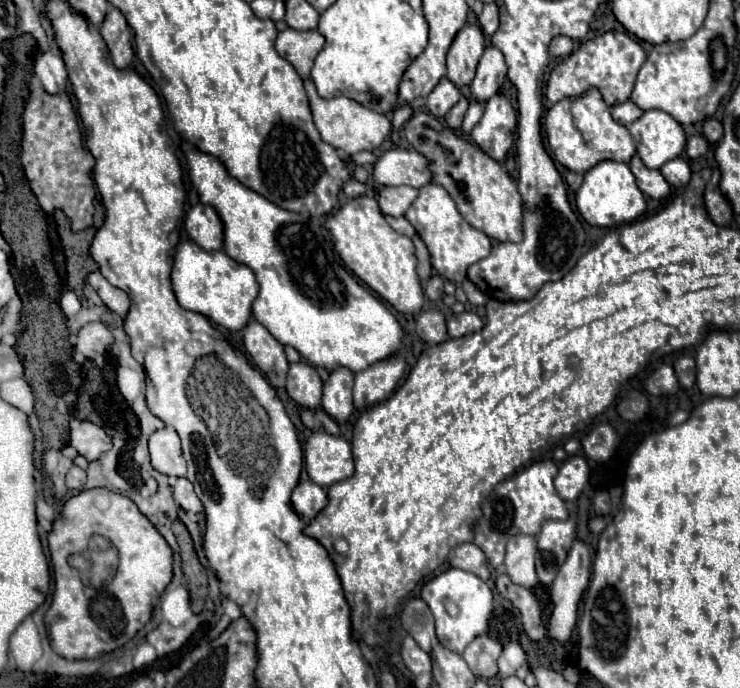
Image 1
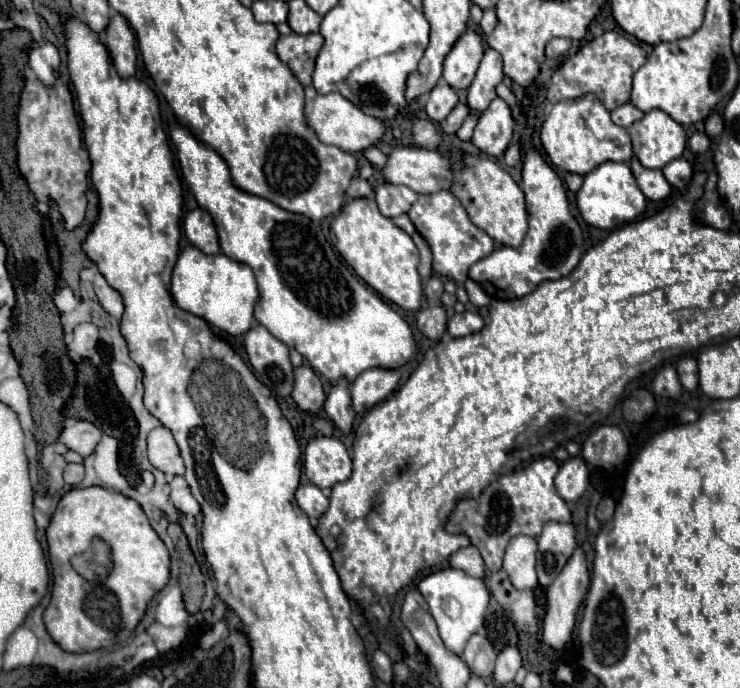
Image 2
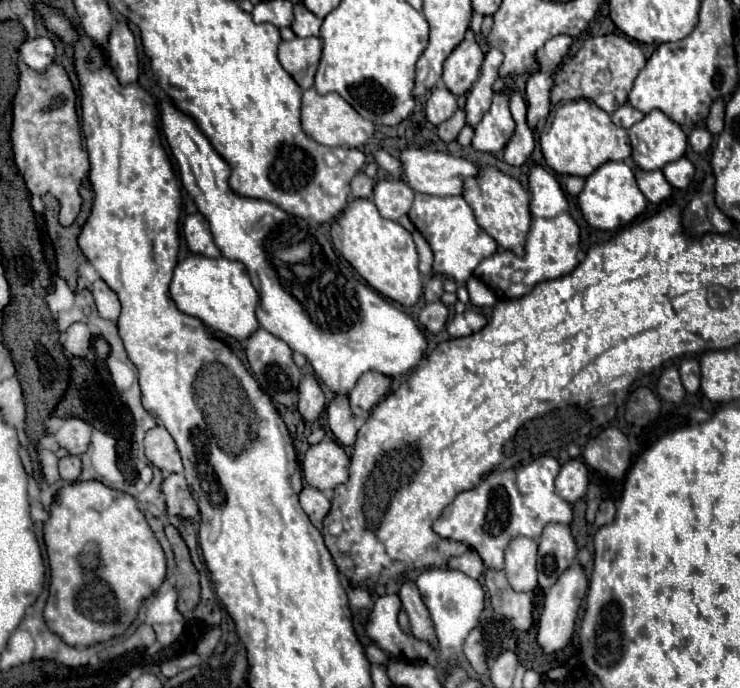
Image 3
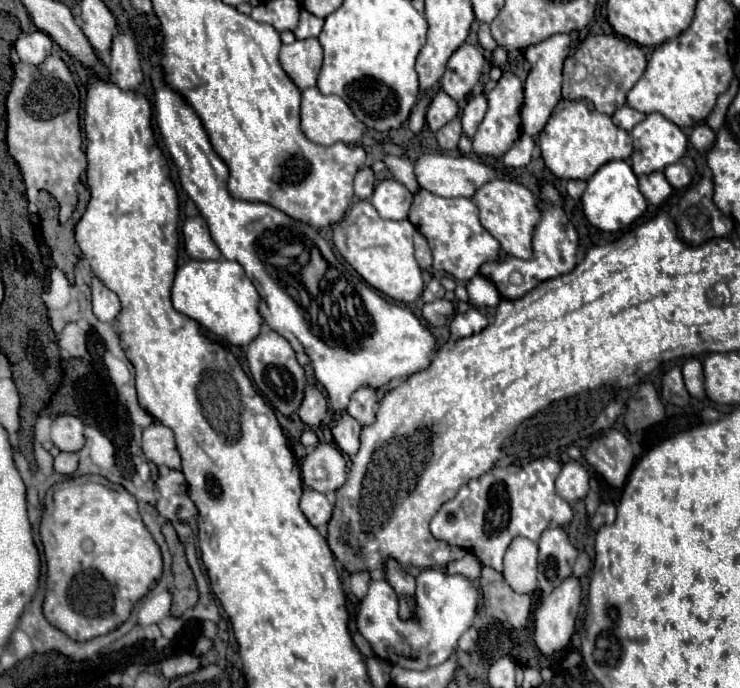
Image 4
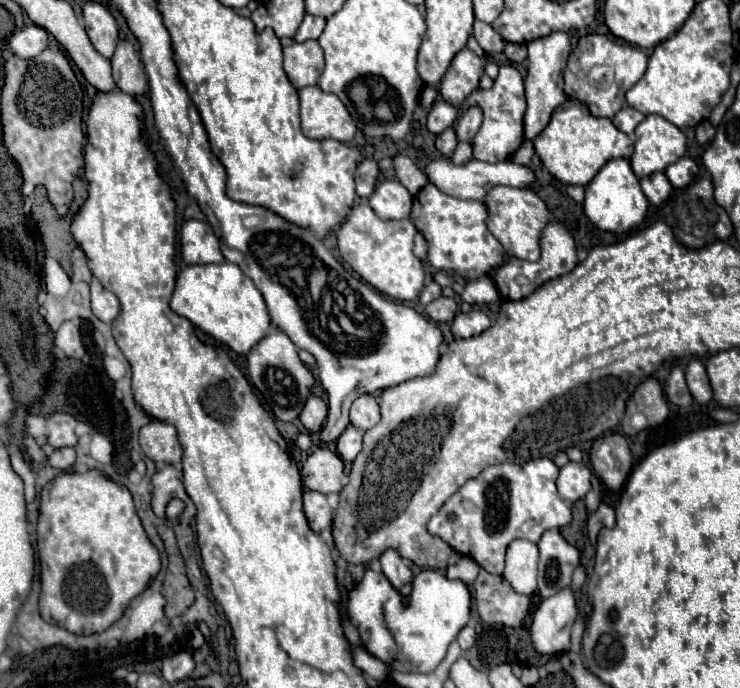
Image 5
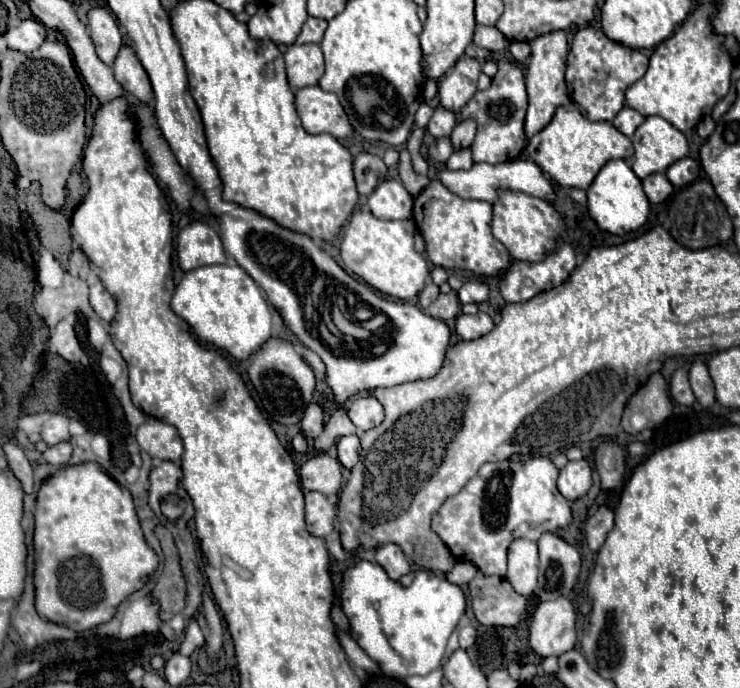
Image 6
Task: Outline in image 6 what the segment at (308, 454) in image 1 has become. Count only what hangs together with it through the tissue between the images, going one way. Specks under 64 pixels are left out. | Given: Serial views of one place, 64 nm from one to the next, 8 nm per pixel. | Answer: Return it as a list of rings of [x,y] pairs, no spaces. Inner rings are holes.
[[[318,452],[300,468],[300,480],[304,490],[316,490],[324,496],[338,494],[342,488],[342,466],[328,452]]]

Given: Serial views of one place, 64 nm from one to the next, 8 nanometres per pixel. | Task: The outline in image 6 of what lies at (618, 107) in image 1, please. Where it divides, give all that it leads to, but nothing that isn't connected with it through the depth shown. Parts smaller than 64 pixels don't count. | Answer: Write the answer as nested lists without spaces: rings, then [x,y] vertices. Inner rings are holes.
[[[624,106],[624,108],[616,114],[616,118],[612,120],[612,124],[614,124],[620,132],[624,132],[626,136],[632,136],[634,130],[636,130],[644,120],[646,120],[646,118],[644,118],[640,112]]]

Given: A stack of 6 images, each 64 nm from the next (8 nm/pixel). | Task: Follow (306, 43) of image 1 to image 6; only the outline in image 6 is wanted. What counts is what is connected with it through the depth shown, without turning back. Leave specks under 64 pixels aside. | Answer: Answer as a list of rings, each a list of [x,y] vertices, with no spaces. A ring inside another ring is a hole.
[[[290,44],[284,52],[284,60],[292,90],[318,84],[324,74],[324,58],[318,44]]]

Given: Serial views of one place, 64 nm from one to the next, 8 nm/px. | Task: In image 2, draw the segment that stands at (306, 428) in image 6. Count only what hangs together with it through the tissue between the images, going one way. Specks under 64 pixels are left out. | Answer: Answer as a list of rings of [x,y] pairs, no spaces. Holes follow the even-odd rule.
[[[310,366],[294,368],[294,402],[308,414],[318,414],[324,406],[324,388]]]

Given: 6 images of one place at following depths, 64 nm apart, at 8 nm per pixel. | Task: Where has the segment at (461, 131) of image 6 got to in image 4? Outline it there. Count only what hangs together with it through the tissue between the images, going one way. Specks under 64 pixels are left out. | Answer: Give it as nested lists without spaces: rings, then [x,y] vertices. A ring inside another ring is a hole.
[[[480,92],[472,100],[468,100],[468,104],[462,112],[462,130],[464,130],[464,134],[468,134],[470,138],[476,134],[476,128],[478,128],[480,120],[484,118],[486,108],[488,108],[486,92]]]

